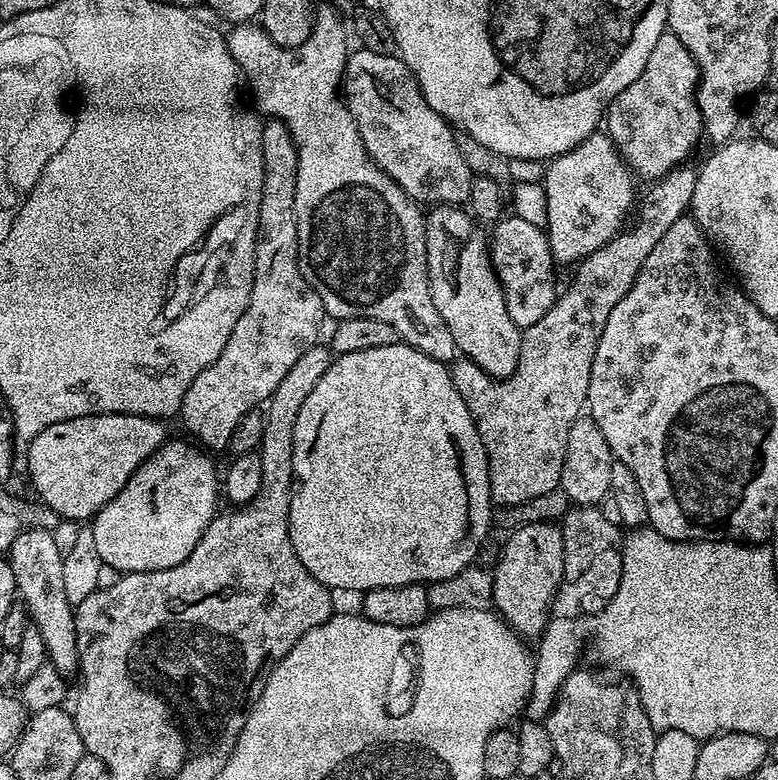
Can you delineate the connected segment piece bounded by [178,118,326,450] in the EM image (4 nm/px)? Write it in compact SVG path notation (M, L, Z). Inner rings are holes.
M271 118L263 121L262 130L262 198L260 199L260 213L258 214L256 257L254 258L253 288L250 290L249 304L238 318L238 326L226 338L226 346L222 346L222 354L218 354L216 361L190 382L190 390L180 403L178 420L188 427L188 432L205 449L227 449L230 434L234 434L234 426L239 420L246 418L248 412L257 411L278 390L278 382L286 378L290 366L306 354L306 350L321 339L320 327L326 321L326 313L322 306L322 298L302 278L298 266L298 226L294 214L294 194L298 182L298 154L292 141L292 135L281 120Z

